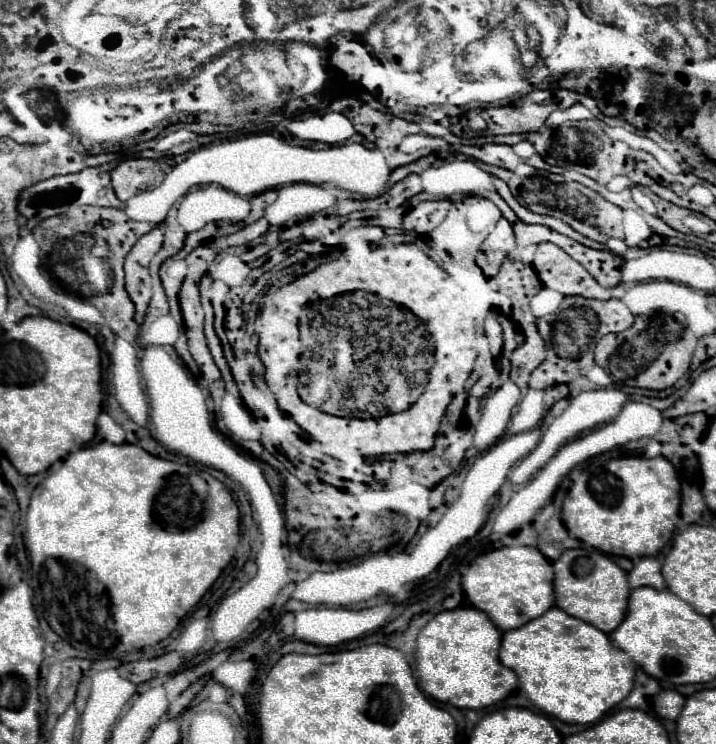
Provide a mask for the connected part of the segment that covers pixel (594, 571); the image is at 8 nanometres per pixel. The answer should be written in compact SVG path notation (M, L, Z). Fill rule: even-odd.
M572 548L566 550L554 566L554 606L564 610L566 614L580 618L594 628L610 634L622 620L628 600L628 586L626 586L626 572L616 566L610 558L606 558L598 550L584 550Z

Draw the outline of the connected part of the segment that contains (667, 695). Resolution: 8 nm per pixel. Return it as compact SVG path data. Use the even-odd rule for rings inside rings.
M676 690L660 692L654 698L656 714L662 716L662 718L666 718L666 720L676 720L678 714L680 714L680 710L682 710L682 704L684 704L684 698Z

